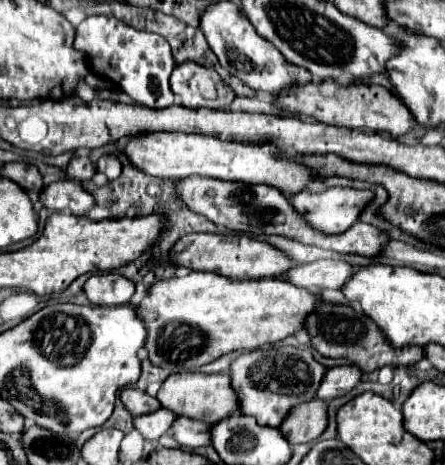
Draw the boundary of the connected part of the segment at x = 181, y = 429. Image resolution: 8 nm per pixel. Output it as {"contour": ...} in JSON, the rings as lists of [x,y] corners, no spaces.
{"contour":[[[178,417],[172,425],[174,437],[182,447],[208,447],[210,445],[210,429],[212,425],[206,425],[202,421],[194,421],[194,419],[186,419],[186,417]]]}

